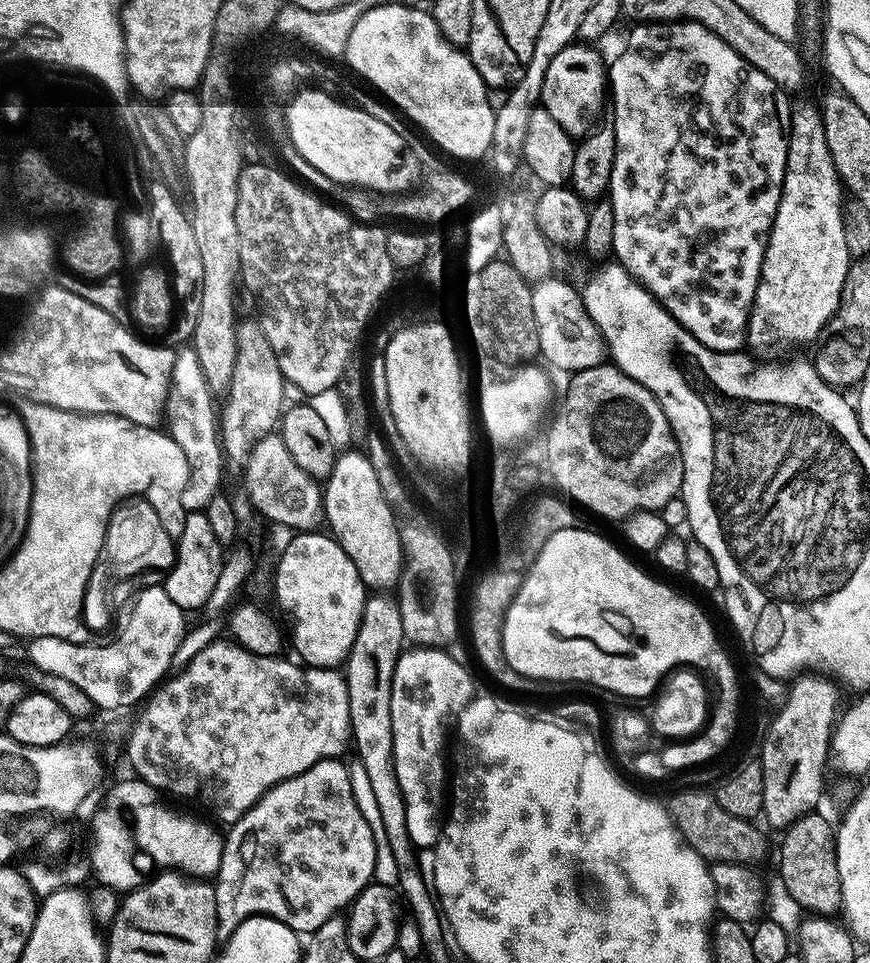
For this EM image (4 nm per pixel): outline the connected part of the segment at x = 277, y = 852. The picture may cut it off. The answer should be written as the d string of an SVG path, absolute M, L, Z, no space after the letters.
M333 758L331 760L320 760L317 763L320 768L310 766L312 772L306 770L308 776L298 774L300 780L290 778L292 784L282 782L284 788L280 788L277 784L273 786L276 789L274 792L272 789L269 790L272 796L265 794L268 797L266 800L262 797L264 804L257 802L260 808L256 805L253 807L256 812L246 810L246 814L242 814L242 818L238 818L231 826L227 829L226 835L224 836L224 849L222 850L222 862L218 866L216 875L214 877L214 887L216 889L216 939L217 941L223 942L232 937L234 930L238 930L238 926L246 918L251 916L269 916L274 918L278 922L282 922L286 926L290 926L290 930L294 930L297 934L311 934L317 932L319 928L332 916L340 916L342 910L347 909L351 905L352 901L356 899L359 890L363 890L360 884L367 886L367 884L373 883L373 878L368 875L368 872L375 874L375 842L374 834L368 836L370 831L370 825L366 822L366 819L362 816L361 811L358 809L358 802L355 801L353 790L348 792L348 786L350 784L350 774L346 776L344 774L348 771L349 765L342 762L343 759Z

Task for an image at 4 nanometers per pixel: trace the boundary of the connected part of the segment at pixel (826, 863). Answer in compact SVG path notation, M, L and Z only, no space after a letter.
M820 810L808 812L783 831L778 874L805 913L831 917L841 911L842 886L836 861L836 828L822 813Z

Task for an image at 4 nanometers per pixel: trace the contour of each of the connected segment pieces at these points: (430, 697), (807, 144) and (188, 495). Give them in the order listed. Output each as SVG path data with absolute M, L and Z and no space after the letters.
M412 646L401 652L393 672L390 718L393 726L393 768L397 774L398 786L406 806L406 829L417 849L435 849L440 840L442 808L440 802L446 798L446 772L444 776L444 735L448 723L453 723L460 712L472 700L472 676L444 648Z
M797 107L792 113L788 134L782 198L778 202L778 214L774 214L774 226L770 230L766 254L762 258L758 290L754 294L752 313L748 316L746 340L749 345L776 348L779 344L808 344L819 338L820 331L831 320L833 323L850 267L844 229L844 196L846 200L842 181L830 158L830 146L826 146L826 134L817 109Z
M184 346L176 352L171 380L168 383L162 416L166 430L186 455L188 468L186 486L182 490L182 506L186 512L205 511L215 496L222 472L224 473L224 453L220 434L216 432L218 414L214 412L214 397L207 386L197 354L193 347Z

